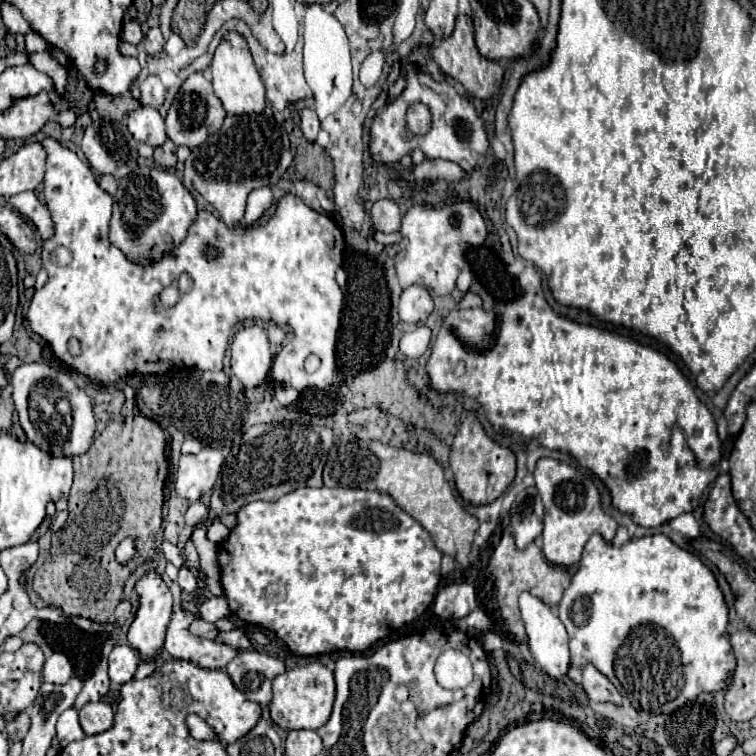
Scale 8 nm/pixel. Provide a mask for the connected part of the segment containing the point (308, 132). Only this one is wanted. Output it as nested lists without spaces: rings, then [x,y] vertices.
[[[311,108],[301,110],[301,130],[303,130],[303,136],[305,136],[309,142],[315,142],[315,140],[317,140],[319,120],[317,120],[317,114],[315,114]]]

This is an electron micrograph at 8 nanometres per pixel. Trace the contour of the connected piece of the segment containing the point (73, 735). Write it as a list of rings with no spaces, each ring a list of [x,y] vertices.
[[[67,708],[59,716],[59,720],[57,720],[57,738],[59,738],[61,746],[67,746],[73,740],[85,738],[85,732],[79,726],[79,718],[77,718],[77,710],[75,708]]]

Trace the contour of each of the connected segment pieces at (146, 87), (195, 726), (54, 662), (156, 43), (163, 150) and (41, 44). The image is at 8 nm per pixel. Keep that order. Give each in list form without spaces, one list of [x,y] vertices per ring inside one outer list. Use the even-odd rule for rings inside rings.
[[[147,76],[141,84],[141,102],[153,108],[159,108],[165,100],[165,86],[161,84],[161,80],[157,76]]]
[[[197,714],[187,716],[187,728],[189,728],[191,736],[197,740],[217,740],[213,728],[205,720],[201,720]]]
[[[55,652],[51,658],[45,660],[45,666],[43,666],[43,672],[41,672],[43,682],[67,684],[67,680],[71,676],[73,676],[73,668],[71,668],[71,662],[67,660],[65,654]]]
[[[159,26],[149,28],[149,32],[147,32],[145,38],[143,38],[143,46],[145,46],[145,50],[153,56],[153,54],[159,54],[159,52],[163,50],[163,44],[165,44],[165,40],[163,40],[161,28],[159,28]]]
[[[167,140],[167,142],[161,144],[159,148],[155,148],[153,160],[155,160],[155,164],[159,164],[161,168],[173,168],[173,166],[177,164],[175,152],[177,152],[177,146],[175,146],[171,140]]]
[[[29,32],[25,36],[25,46],[27,46],[29,54],[33,54],[33,52],[45,52],[49,48],[49,44],[37,32]]]

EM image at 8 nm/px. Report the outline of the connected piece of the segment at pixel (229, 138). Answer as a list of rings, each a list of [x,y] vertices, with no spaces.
[[[227,114],[223,128],[191,150],[185,160],[183,184],[193,194],[199,208],[209,210],[227,226],[233,226],[241,222],[245,214],[249,192],[261,186],[275,186],[291,160],[289,138],[273,118],[265,114]]]

